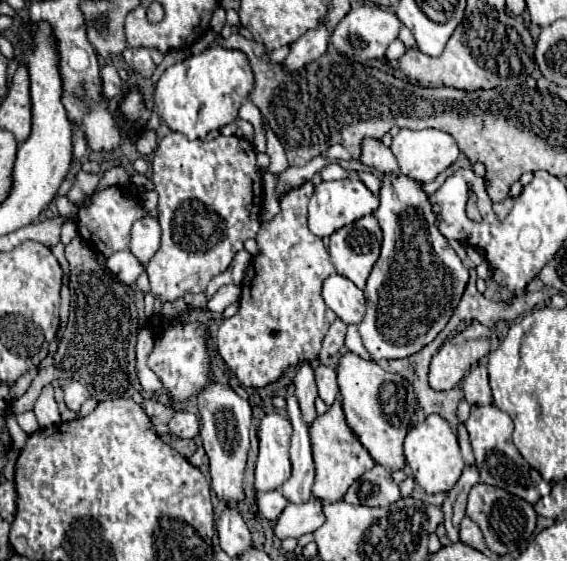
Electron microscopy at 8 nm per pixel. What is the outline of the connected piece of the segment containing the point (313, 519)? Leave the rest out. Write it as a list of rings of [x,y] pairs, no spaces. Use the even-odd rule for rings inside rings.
[[[310,498],[304,504],[288,504],[284,508],[282,516],[278,518],[274,532],[280,540],[294,536],[300,538],[302,534],[310,534],[318,530],[324,524],[324,512],[322,512],[322,500],[320,498]]]

